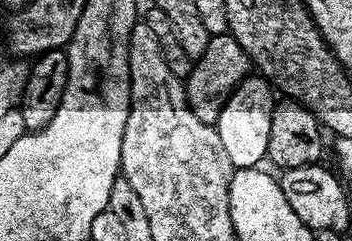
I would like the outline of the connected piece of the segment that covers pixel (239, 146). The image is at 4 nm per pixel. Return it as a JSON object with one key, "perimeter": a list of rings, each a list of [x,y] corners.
{"perimeter":[[[249,74],[232,91],[222,114],[218,114],[214,125],[218,138],[222,138],[222,147],[226,149],[226,158],[230,158],[233,169],[254,168],[268,155],[270,146],[270,118],[274,103],[273,85],[259,74]]]}

